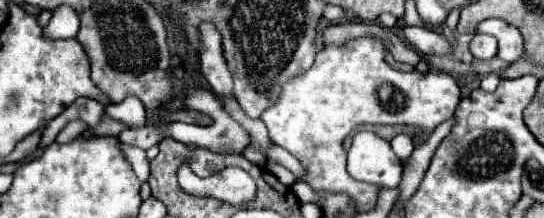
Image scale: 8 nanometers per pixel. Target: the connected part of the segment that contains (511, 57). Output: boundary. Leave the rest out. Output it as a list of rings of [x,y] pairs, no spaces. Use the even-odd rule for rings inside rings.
[[[484,20],[476,32],[492,34],[498,40],[498,58],[502,58],[508,64],[518,62],[524,56],[524,42],[520,32],[506,24],[504,20]]]

